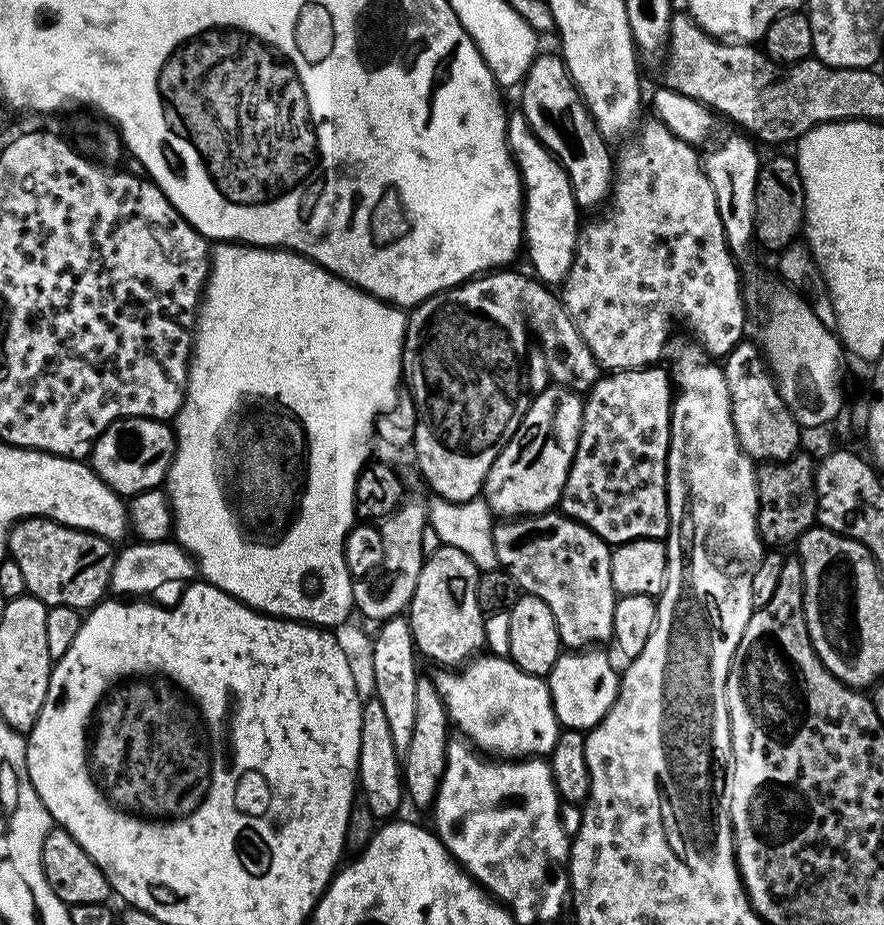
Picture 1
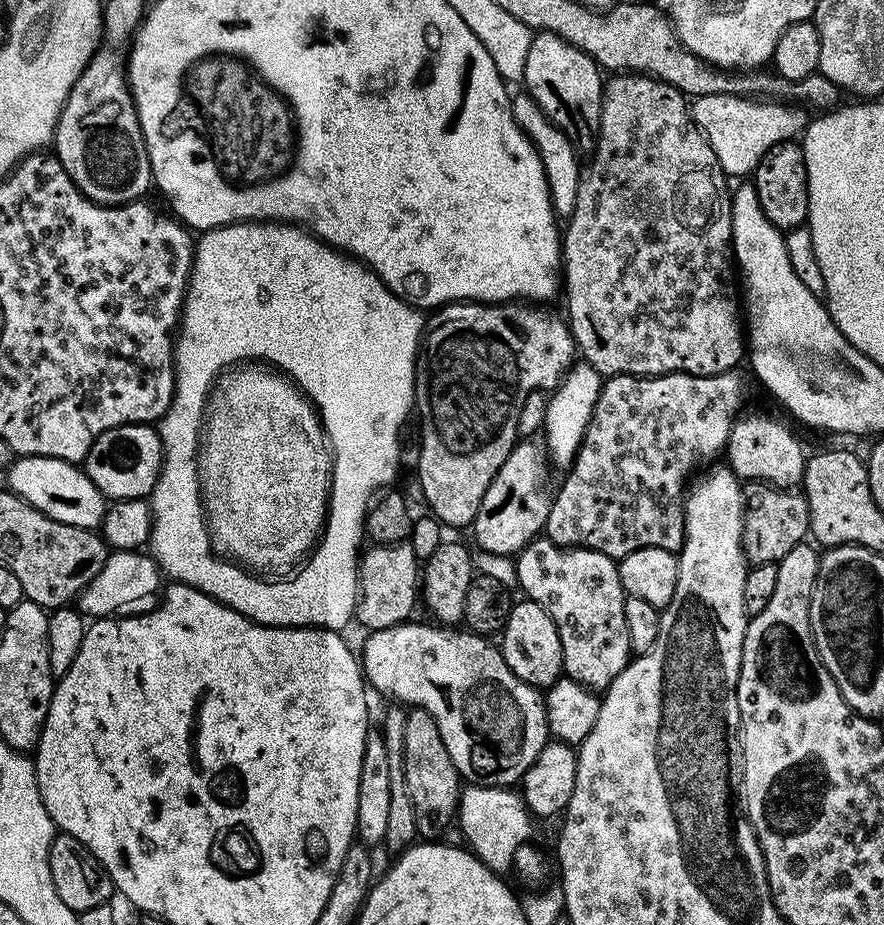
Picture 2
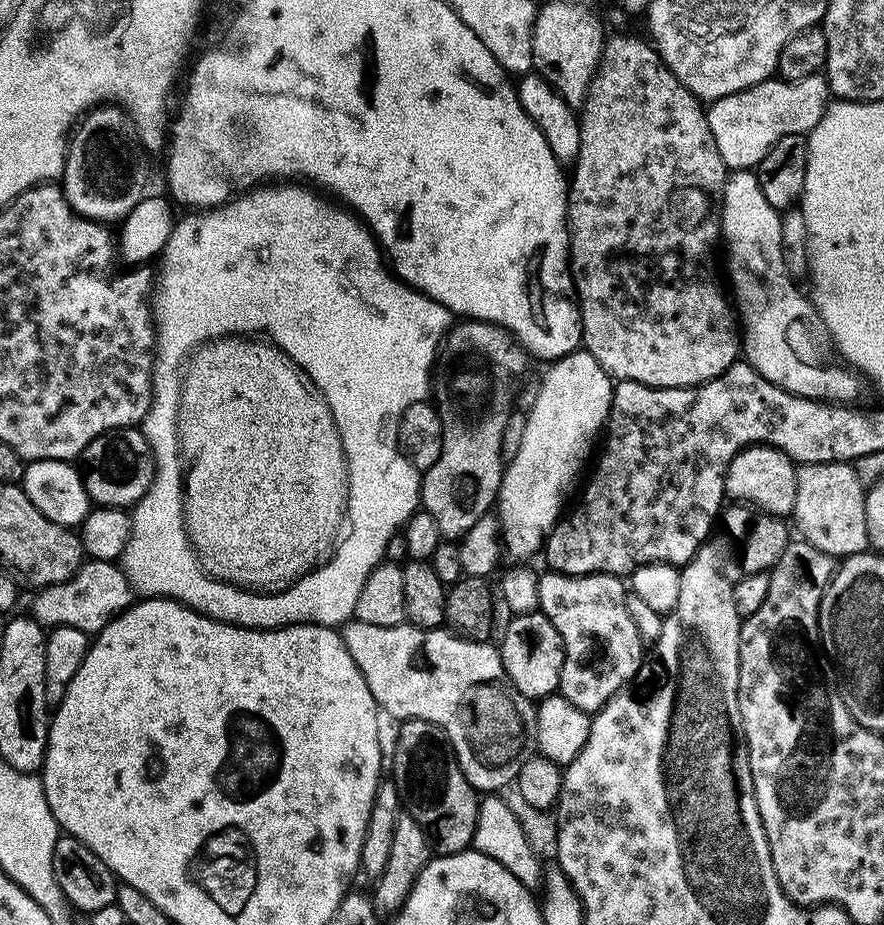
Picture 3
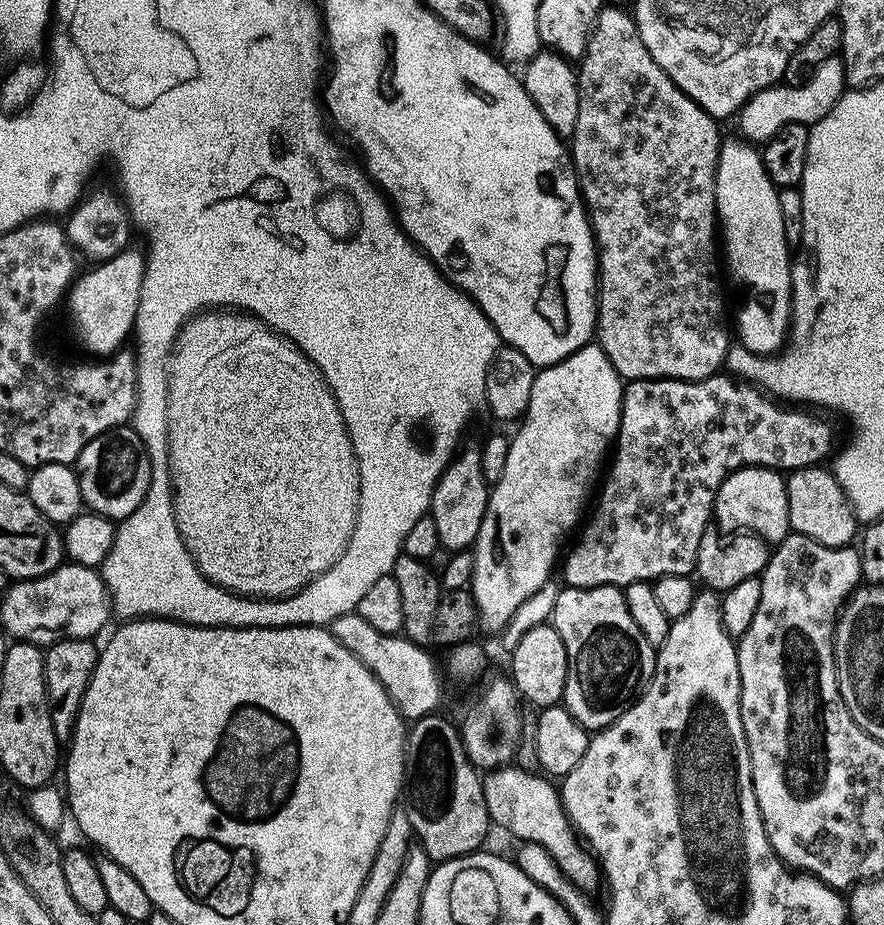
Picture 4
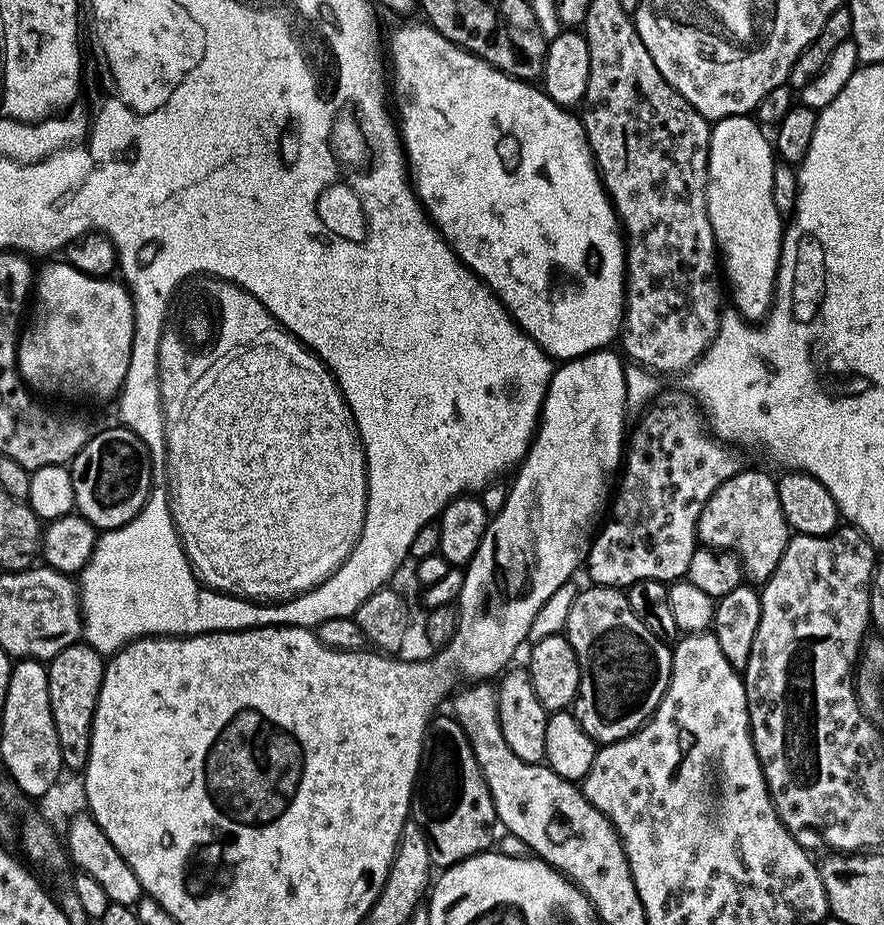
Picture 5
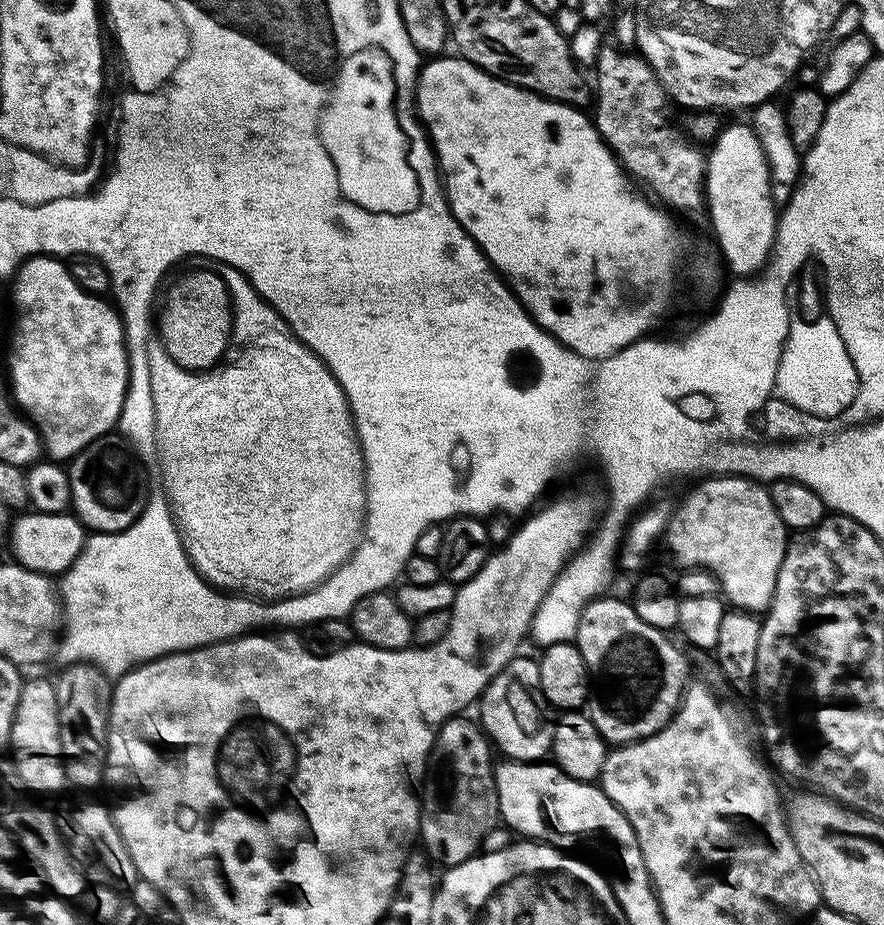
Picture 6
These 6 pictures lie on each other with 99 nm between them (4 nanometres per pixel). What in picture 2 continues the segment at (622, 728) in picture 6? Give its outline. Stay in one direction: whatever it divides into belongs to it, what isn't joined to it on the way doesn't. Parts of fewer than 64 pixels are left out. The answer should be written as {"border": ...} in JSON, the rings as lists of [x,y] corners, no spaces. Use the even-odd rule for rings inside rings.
{"border":[[[537,538],[532,543],[526,545],[521,552],[515,557],[516,563],[516,580],[520,583],[520,588],[527,599],[538,602],[538,606],[542,606],[542,610],[546,610],[550,614],[550,618],[554,622],[554,626],[560,635],[562,642],[562,662],[564,663],[563,675],[569,680],[584,685],[585,688],[593,690],[607,690],[614,682],[614,678],[618,678],[618,674],[622,674],[622,670],[626,670],[628,661],[633,659],[634,653],[630,646],[630,630],[626,630],[626,610],[624,609],[625,590],[620,581],[620,565],[615,560],[611,560],[606,554],[602,554],[598,550],[590,550],[589,548],[562,548],[554,541],[547,538]]]}

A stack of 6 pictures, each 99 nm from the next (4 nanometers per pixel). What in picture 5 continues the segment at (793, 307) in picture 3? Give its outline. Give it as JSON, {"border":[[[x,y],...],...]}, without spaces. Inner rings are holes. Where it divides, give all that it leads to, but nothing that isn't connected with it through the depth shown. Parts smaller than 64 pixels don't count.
{"border":[[[751,115],[727,116],[712,124],[712,137],[710,138],[710,154],[708,155],[708,213],[710,214],[710,226],[714,230],[714,238],[719,255],[722,257],[722,272],[726,277],[726,284],[732,287],[732,300],[735,311],[739,312],[745,320],[749,322],[759,321],[761,318],[767,317],[774,299],[776,290],[776,272],[780,268],[780,245],[784,243],[785,221],[782,219],[780,212],[774,206],[774,194],[772,187],[774,186],[774,170],[777,161],[774,159],[774,144],[768,136],[752,121]]]}

